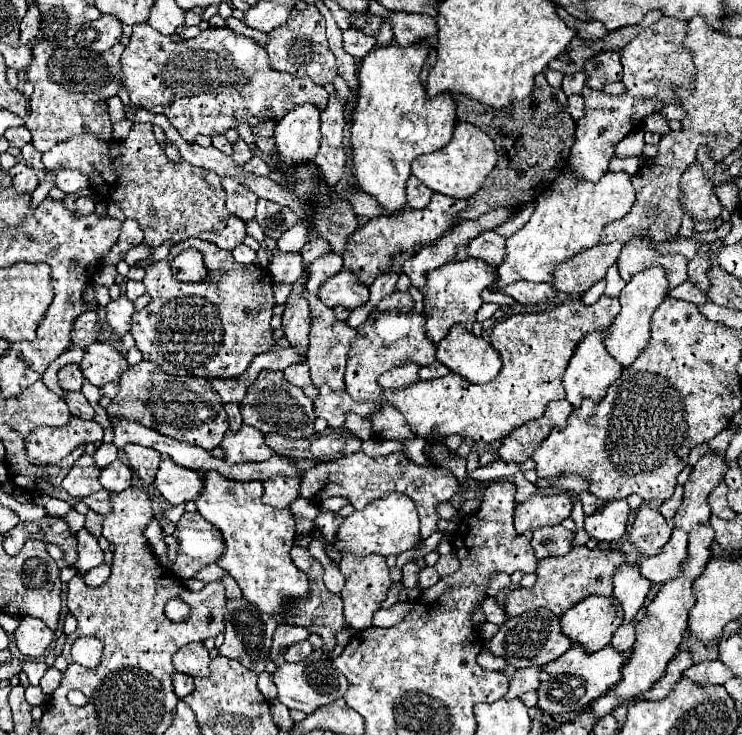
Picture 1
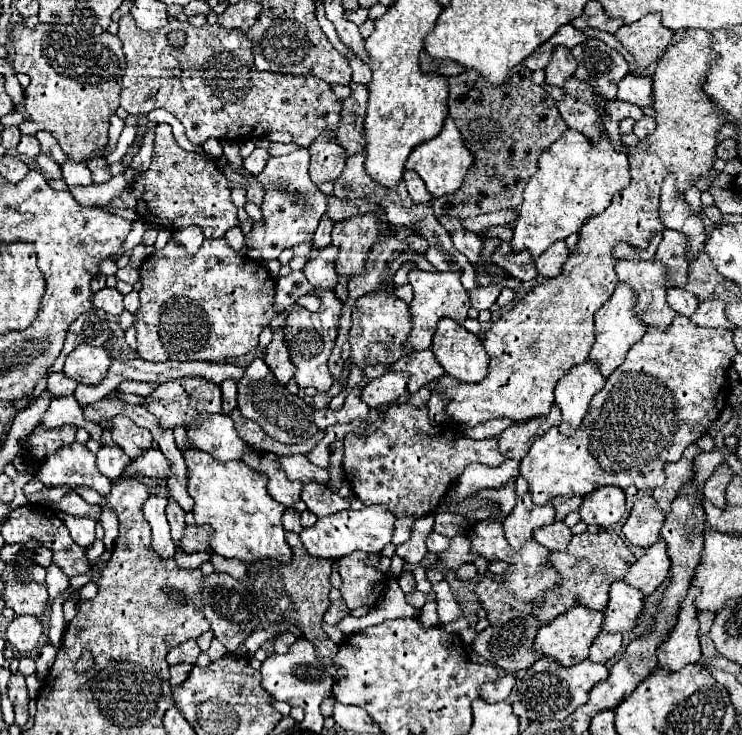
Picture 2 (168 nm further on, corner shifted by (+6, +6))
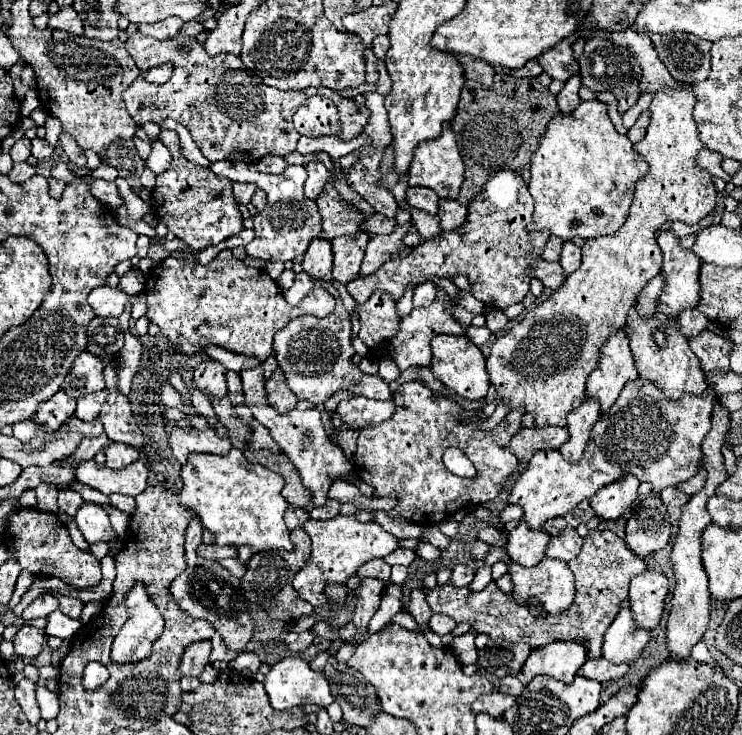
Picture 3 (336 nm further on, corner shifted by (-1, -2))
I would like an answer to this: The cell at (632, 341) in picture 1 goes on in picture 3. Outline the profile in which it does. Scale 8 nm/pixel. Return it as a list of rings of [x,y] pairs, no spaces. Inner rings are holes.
[[[617,329],[601,347],[599,365],[587,379],[587,395],[595,395],[601,401],[601,413],[605,413],[619,397],[625,383],[635,377],[637,367],[627,333],[625,329]]]

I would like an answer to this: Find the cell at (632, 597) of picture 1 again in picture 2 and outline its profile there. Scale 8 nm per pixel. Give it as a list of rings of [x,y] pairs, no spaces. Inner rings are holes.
[[[616,581],[610,587],[610,601],[600,633],[626,633],[636,627],[636,621],[644,609],[642,593],[636,587]]]

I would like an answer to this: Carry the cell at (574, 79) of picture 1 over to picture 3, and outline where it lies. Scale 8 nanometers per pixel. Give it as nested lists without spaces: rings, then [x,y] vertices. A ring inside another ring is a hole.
[[[563,39],[561,43],[545,51],[539,57],[539,63],[545,73],[549,73],[555,81],[561,81],[561,83],[565,83],[573,75],[579,75],[579,63],[573,57],[573,49],[567,39]]]

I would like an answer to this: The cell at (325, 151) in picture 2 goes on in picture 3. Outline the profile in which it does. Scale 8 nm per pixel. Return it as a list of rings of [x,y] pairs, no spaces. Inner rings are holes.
[[[309,161],[305,165],[307,169],[307,181],[305,181],[305,195],[309,199],[317,199],[319,193],[325,189],[327,181],[329,181],[329,171],[321,161]]]

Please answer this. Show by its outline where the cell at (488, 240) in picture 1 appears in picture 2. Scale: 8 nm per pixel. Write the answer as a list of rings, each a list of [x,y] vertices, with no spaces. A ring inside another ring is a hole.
[[[502,241],[502,245],[494,251],[492,255],[492,263],[498,265],[500,269],[504,269],[506,273],[510,273],[512,277],[520,279],[520,281],[530,281],[538,277],[538,271],[534,267],[534,259],[530,259],[528,251],[514,251],[508,243]]]

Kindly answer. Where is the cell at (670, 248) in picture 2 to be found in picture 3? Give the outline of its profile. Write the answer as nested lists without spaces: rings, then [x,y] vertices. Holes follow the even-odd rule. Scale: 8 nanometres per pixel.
[[[659,273],[657,277],[653,277],[653,279],[641,289],[641,293],[639,293],[639,297],[637,297],[641,315],[651,315],[653,311],[657,311],[657,307],[659,307],[657,299],[659,299],[663,287],[665,287],[665,277]]]

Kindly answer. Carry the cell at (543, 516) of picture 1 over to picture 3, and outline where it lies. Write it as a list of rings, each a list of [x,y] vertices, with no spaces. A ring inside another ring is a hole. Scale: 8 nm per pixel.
[[[521,519],[517,527],[509,531],[507,539],[509,557],[525,567],[533,567],[545,557],[545,549],[551,535],[543,529],[529,529],[525,519]]]

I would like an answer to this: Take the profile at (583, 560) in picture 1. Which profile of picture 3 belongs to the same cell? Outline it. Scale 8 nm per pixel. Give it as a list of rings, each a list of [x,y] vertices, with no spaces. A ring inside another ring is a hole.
[[[589,531],[583,539],[585,545],[581,553],[569,561],[569,569],[575,575],[575,601],[569,611],[561,615],[533,617],[527,607],[519,607],[507,593],[503,593],[495,581],[491,581],[483,591],[469,591],[467,587],[453,587],[451,583],[425,591],[427,603],[433,613],[443,613],[453,617],[457,623],[469,621],[479,633],[487,633],[491,639],[509,639],[509,641],[527,641],[533,649],[543,647],[561,639],[581,639],[587,641],[589,657],[601,655],[601,643],[605,629],[613,623],[617,611],[629,605],[629,581],[633,575],[647,571],[647,565],[637,557],[623,539],[613,531]]]

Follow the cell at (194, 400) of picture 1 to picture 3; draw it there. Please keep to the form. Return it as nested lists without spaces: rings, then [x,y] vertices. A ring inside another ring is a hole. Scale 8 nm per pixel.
[[[205,361],[197,367],[193,383],[209,401],[223,399],[223,397],[227,397],[225,371],[227,369],[219,361]]]

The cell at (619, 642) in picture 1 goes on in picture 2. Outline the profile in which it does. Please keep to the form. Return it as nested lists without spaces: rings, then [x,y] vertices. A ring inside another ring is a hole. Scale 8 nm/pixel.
[[[600,633],[590,647],[590,661],[606,663],[620,653],[620,647],[622,647],[622,635],[620,633],[612,633],[612,635]]]

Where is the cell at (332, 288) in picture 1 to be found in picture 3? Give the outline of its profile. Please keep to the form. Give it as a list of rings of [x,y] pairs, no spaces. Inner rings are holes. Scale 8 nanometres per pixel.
[[[313,239],[303,257],[303,271],[317,281],[333,281],[331,267],[333,267],[331,243],[327,239]]]

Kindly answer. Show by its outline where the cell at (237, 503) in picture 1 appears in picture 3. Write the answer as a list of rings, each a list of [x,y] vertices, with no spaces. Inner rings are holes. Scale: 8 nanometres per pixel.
[[[233,447],[225,457],[203,453],[189,455],[187,463],[181,467],[181,479],[183,491],[179,493],[179,501],[199,515],[203,527],[215,535],[215,545],[249,545],[253,553],[295,549],[283,521],[283,513],[289,505],[281,497],[281,477],[263,465],[249,463],[239,449]]]

